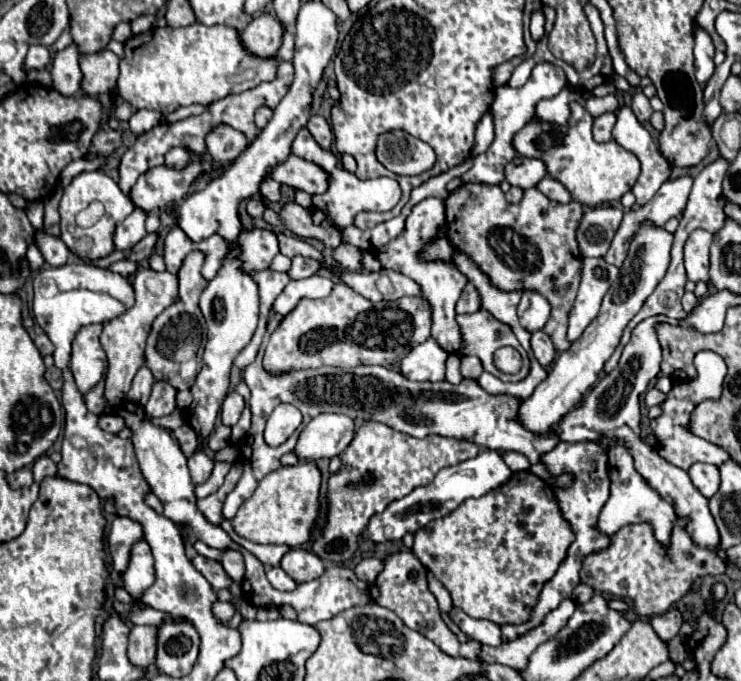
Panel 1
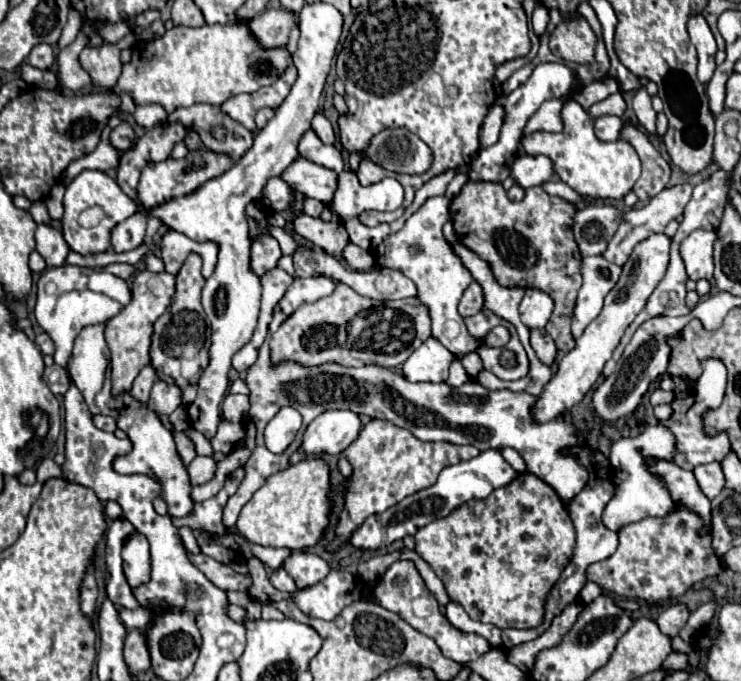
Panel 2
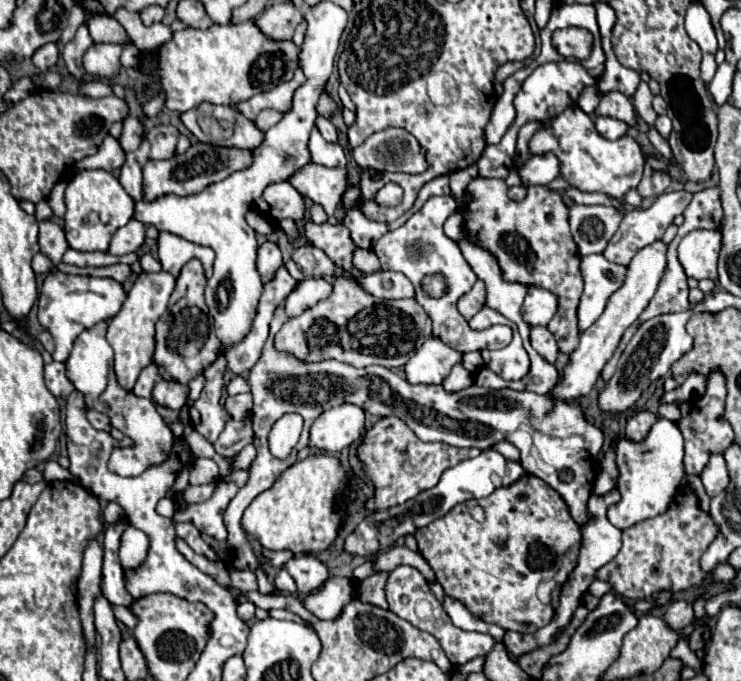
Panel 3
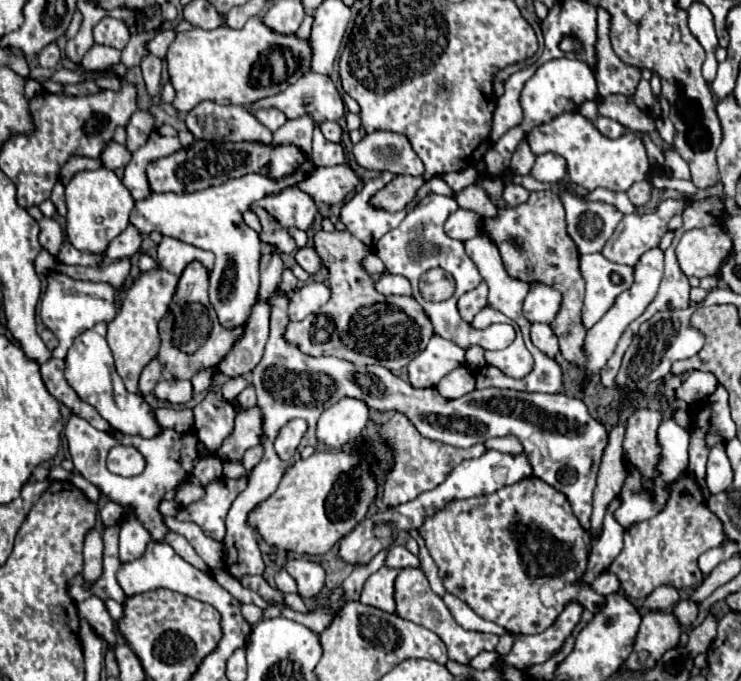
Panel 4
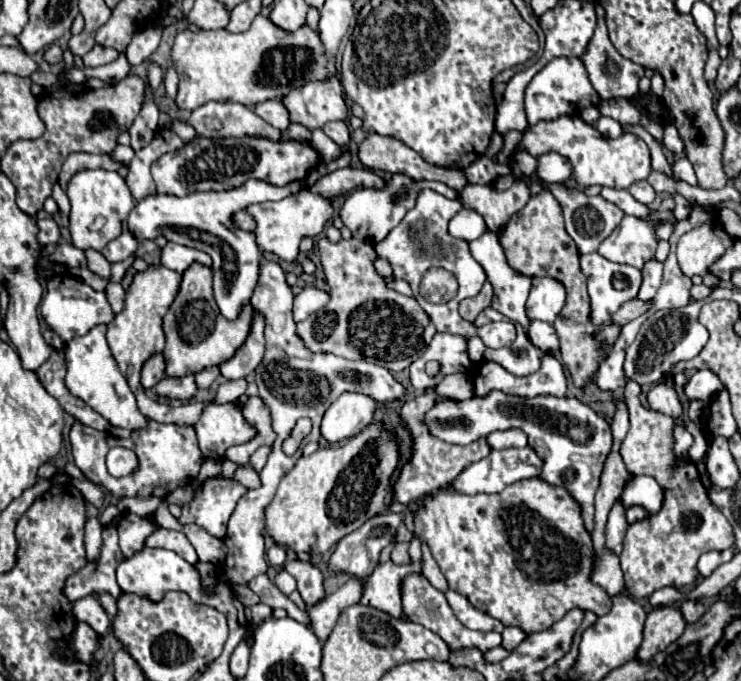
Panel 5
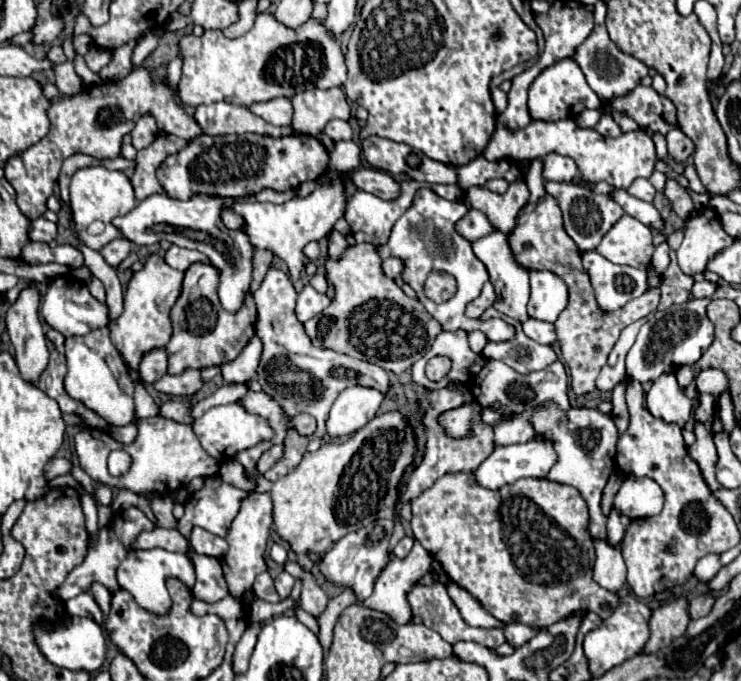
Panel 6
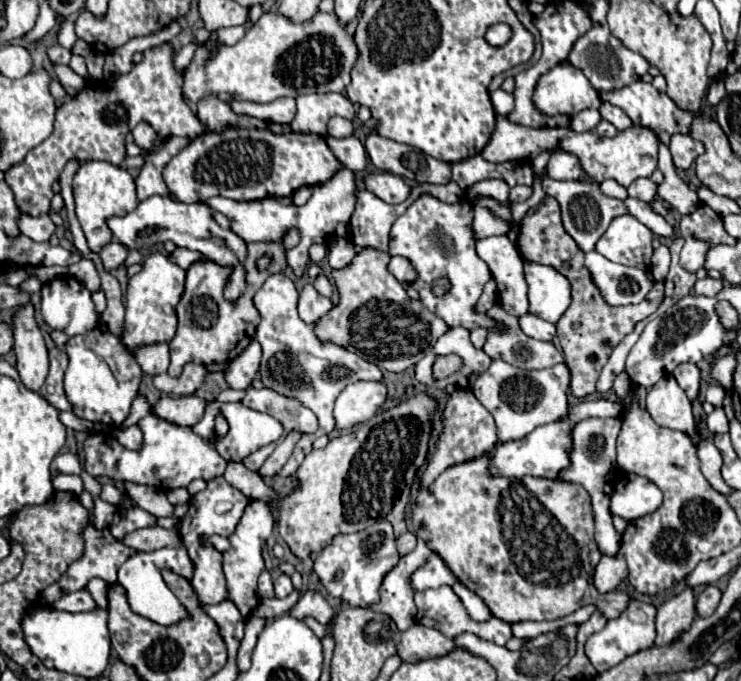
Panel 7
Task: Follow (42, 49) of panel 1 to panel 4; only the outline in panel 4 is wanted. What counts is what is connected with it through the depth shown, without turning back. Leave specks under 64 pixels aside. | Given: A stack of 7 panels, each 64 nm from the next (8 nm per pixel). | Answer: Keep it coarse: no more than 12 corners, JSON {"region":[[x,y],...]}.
{"region":[[52,42],[40,54],[42,68],[56,68],[60,48]]}

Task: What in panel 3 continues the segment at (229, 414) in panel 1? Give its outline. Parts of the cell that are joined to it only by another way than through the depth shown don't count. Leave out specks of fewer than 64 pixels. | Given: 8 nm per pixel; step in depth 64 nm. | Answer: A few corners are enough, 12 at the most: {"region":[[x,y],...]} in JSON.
{"region":[[252,396],[226,398],[226,410],[234,420],[242,420],[252,410]]}

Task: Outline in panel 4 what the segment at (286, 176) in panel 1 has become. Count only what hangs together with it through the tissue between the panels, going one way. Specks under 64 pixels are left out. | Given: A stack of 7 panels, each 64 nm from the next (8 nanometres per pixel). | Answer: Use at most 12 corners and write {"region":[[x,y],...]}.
{"region":[[348,166],[316,168],[298,188],[338,204],[362,180]]}

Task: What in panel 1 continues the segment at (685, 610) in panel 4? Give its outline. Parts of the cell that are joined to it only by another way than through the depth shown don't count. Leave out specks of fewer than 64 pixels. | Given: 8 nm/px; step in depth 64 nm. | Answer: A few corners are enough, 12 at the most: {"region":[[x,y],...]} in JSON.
{"region":[[676,608],[652,616],[652,628],[664,642],[678,634],[684,618]]}

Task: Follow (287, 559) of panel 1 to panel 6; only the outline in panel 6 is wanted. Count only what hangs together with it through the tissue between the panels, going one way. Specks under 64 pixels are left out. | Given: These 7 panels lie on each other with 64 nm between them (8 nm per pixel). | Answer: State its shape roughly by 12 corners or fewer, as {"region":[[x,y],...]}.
{"region":[[286,562],[284,570],[302,580],[302,596],[283,615],[306,610],[318,616],[326,610],[328,596],[314,576],[296,562]]}

